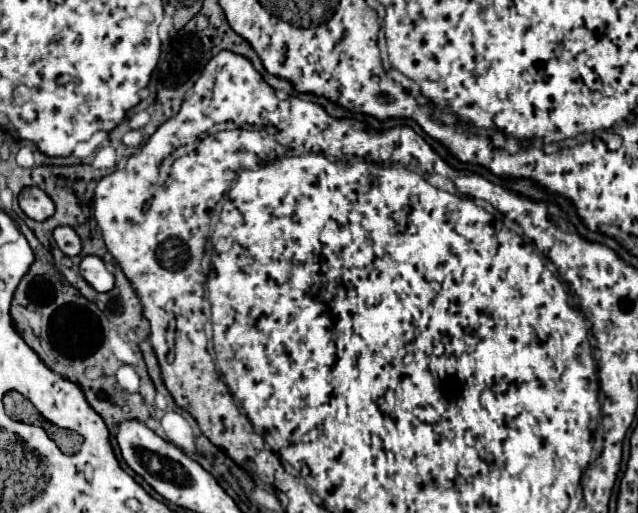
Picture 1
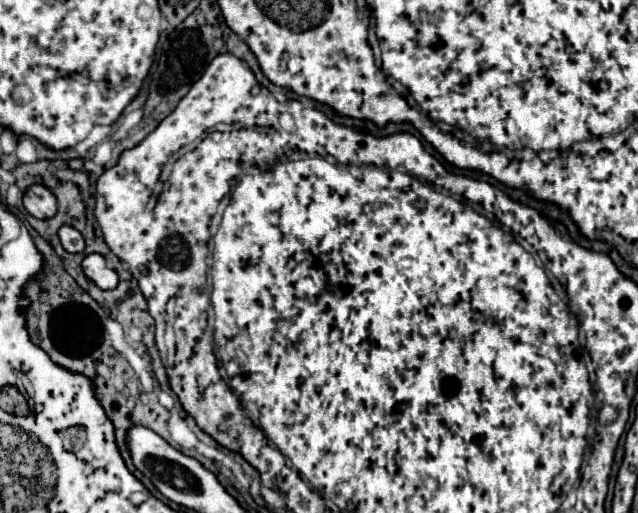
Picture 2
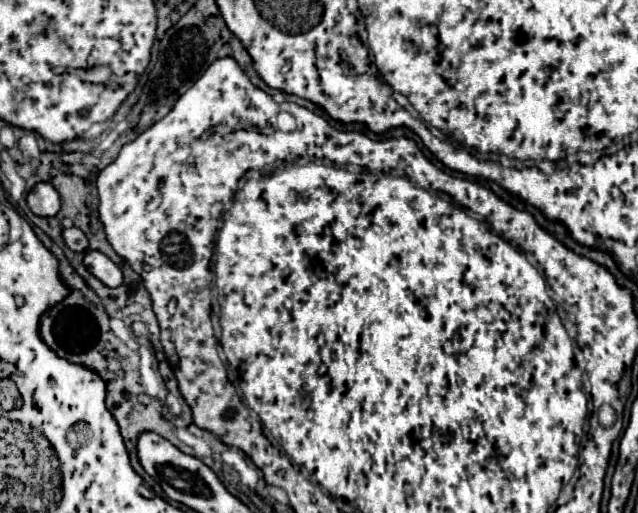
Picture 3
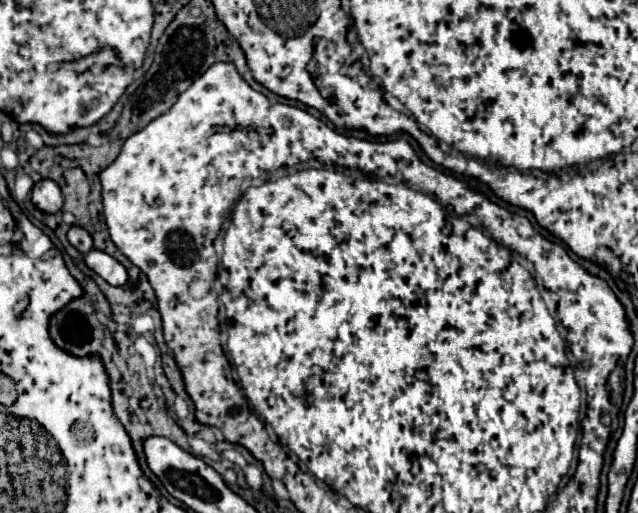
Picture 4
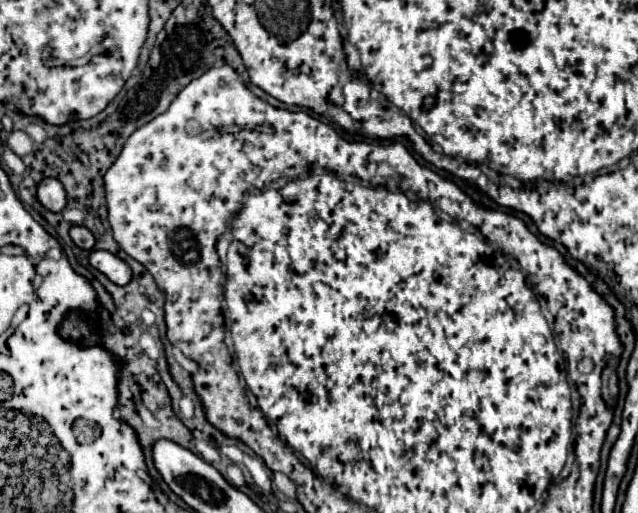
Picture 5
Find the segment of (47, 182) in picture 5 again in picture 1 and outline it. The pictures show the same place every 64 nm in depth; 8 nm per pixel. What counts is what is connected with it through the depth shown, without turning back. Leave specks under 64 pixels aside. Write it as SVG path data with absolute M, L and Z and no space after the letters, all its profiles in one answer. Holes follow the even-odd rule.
M28 188L20 198L18 204L22 208L22 212L36 220L36 222L44 222L46 218L50 218L54 214L54 202L40 190L40 188Z

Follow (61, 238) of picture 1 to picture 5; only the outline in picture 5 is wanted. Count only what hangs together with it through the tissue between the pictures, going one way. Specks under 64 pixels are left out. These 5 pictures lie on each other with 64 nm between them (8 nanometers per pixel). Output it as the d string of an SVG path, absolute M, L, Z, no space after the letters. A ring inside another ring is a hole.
M72 226L70 238L80 250L92 250L94 248L94 236L86 226Z

